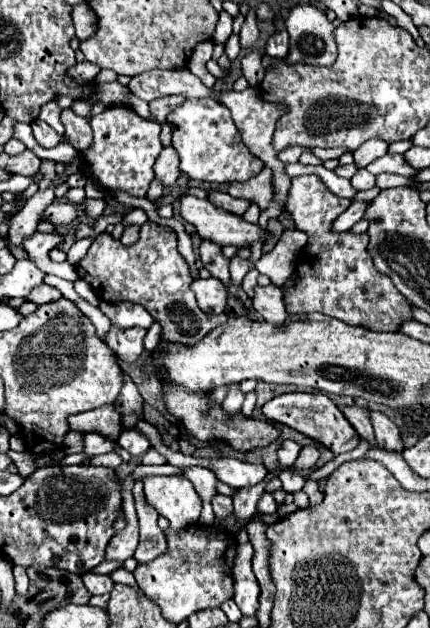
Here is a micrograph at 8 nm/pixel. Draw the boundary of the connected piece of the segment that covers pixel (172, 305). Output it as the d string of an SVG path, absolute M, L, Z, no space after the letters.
M146 221L140 229L140 241L124 247L120 240L102 233L94 239L86 257L76 263L80 279L88 281L102 301L140 303L158 323L162 323L162 343L196 343L210 329L226 323L226 315L204 313L190 291L192 275L186 259L178 251L176 231Z

